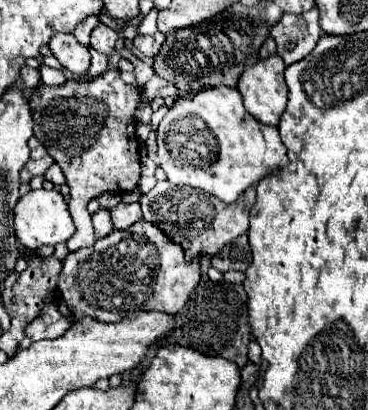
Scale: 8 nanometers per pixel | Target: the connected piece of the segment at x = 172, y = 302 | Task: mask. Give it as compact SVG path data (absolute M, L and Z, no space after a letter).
M146 221L134 223L130 229L112 231L108 237L98 239L94 247L78 249L70 253L62 263L62 273L58 279L58 293L66 299L76 315L88 315L106 323L120 321L122 317L134 317L140 311L166 311L178 313L194 287L200 281L200 263L186 263L180 245L174 245L166 233L156 229L156 225L146 225Z

